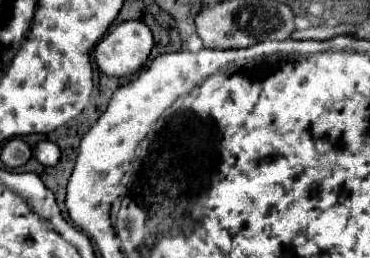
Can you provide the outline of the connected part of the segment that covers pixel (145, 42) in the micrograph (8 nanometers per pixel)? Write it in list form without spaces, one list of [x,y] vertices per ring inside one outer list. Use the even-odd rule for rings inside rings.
[[[126,20],[100,40],[94,56],[100,72],[122,78],[142,68],[152,46],[150,28],[142,20]]]

